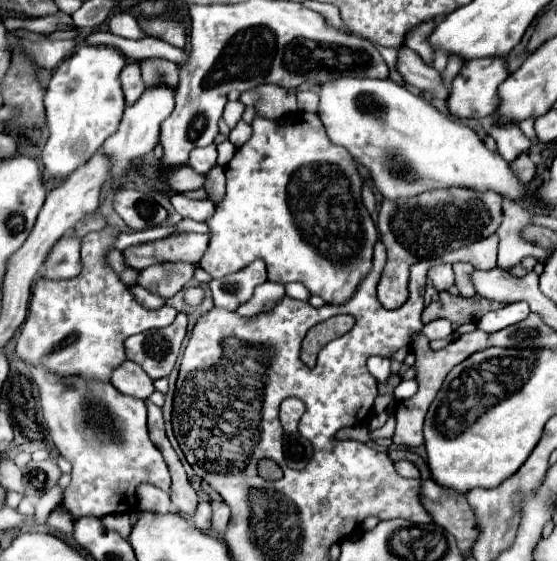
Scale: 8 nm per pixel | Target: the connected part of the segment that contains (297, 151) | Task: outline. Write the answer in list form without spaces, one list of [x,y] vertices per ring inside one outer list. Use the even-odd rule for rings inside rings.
[[[298,111],[298,113],[292,113],[290,117],[280,117],[280,119],[274,119],[274,121],[257,115],[251,126],[253,129],[252,137],[242,147],[236,149],[232,161],[226,165],[226,195],[216,205],[214,215],[206,221],[206,225],[210,229],[210,233],[208,233],[210,243],[208,243],[208,249],[206,249],[204,257],[200,259],[202,269],[206,273],[210,273],[212,279],[222,279],[222,277],[226,277],[234,271],[240,271],[250,261],[262,259],[266,263],[266,269],[268,269],[268,279],[274,281],[274,283],[294,283],[294,281],[298,281],[310,291],[310,295],[318,295],[326,303],[346,303],[346,301],[350,301],[352,295],[356,293],[358,285],[362,283],[362,279],[372,269],[372,247],[378,241],[378,229],[376,229],[370,213],[366,211],[366,207],[362,203],[364,179],[360,177],[354,159],[348,155],[348,151],[344,147],[338,147],[328,139],[326,129],[322,127],[322,121],[318,119],[316,113]]]

